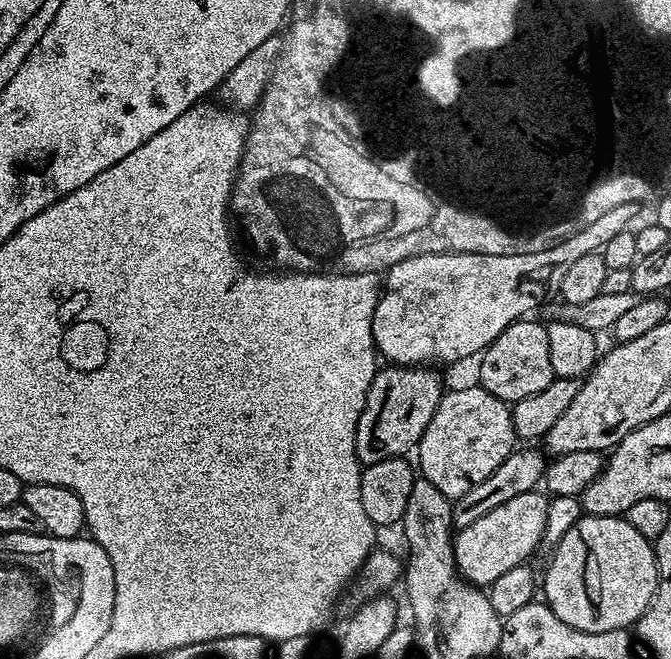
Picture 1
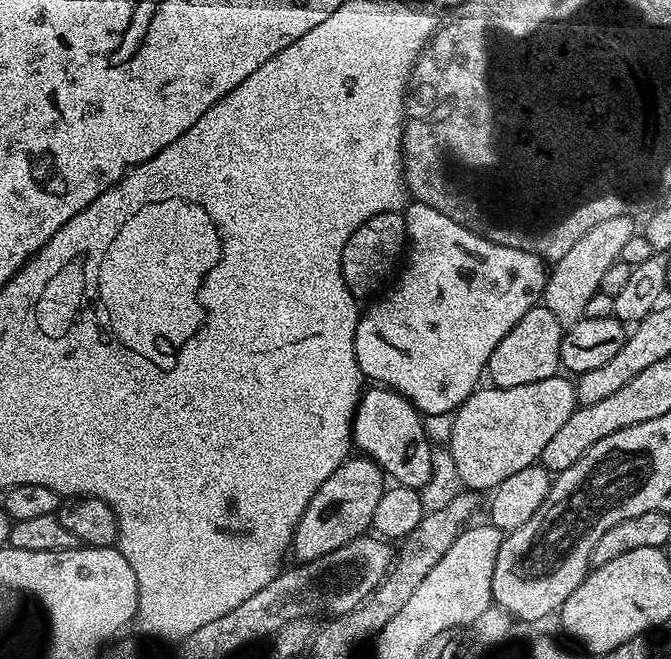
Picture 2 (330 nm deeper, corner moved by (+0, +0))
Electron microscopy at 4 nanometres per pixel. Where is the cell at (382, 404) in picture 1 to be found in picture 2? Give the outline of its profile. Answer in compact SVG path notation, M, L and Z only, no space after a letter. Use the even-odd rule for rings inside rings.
M363 454L345 460L322 486L318 486L318 494L310 498L310 506L306 506L292 535L291 555L296 555L295 559L300 562L322 558L365 535L371 529L374 510L385 487L385 474L373 460Z

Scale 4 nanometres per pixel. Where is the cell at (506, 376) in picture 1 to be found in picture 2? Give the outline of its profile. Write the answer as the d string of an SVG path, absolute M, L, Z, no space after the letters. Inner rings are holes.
M537 306L526 310L522 318L518 318L518 326L494 346L494 354L490 354L490 362L486 376L493 388L509 388L510 386L530 386L530 382L542 382L546 378L557 375L560 367L560 343L564 337L564 328L550 314L550 310Z

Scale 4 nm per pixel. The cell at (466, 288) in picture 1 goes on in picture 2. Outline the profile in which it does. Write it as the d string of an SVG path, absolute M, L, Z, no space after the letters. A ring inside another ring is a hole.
M409 203L403 209L403 213L408 238L406 241L406 259L399 269L398 279L395 281L395 284L397 283L396 289L385 300L377 299L375 301L377 304L373 308L365 307L363 309L354 334L354 354L358 358L360 375L364 377L365 381L376 386L391 388L393 392L402 394L424 416L446 414L447 412L455 413L460 404L466 402L468 395L475 392L481 383L490 362L490 354L494 354L494 346L498 346L498 342L502 342L502 338L506 338L506 334L510 334L510 330L514 330L514 326L518 326L518 318L522 318L522 314L526 314L526 310L537 307L538 301L544 295L544 283L548 280L546 264L539 256L530 254L526 250L502 246L482 238L477 232L472 232L469 228L463 228L461 224L456 224L454 218L434 210L434 206L429 204Z

